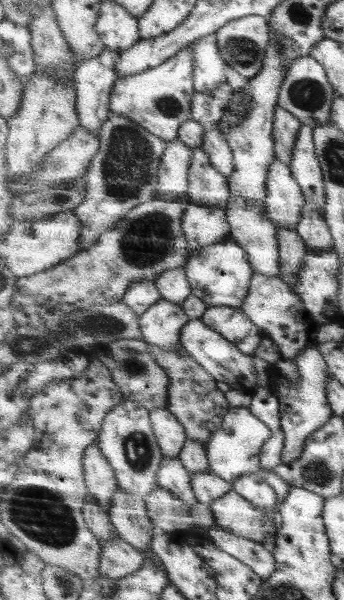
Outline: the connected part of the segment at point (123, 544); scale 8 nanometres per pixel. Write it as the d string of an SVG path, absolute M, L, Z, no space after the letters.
M120 537L115 541L102 541L102 545L104 550L99 567L102 576L119 580L145 567L147 560L145 553L126 539Z

